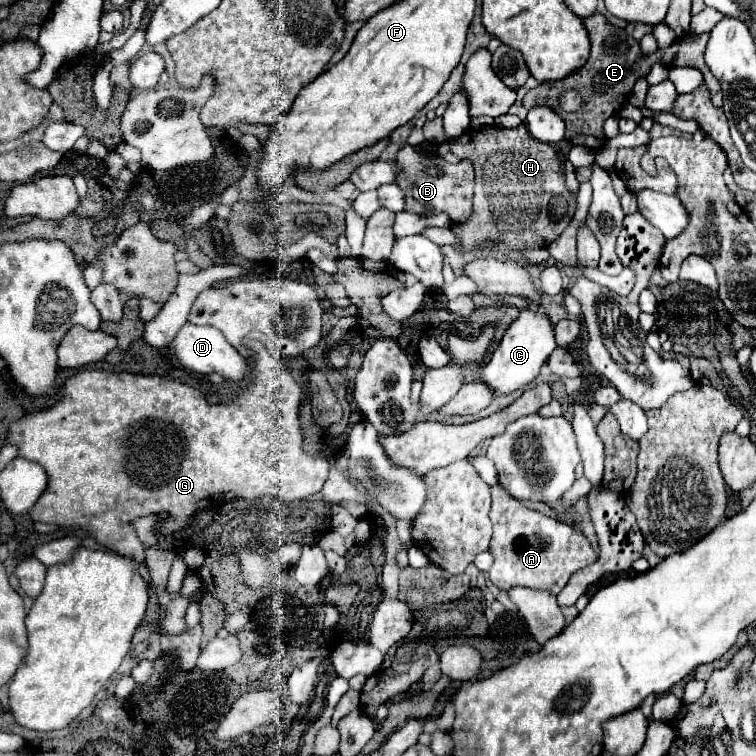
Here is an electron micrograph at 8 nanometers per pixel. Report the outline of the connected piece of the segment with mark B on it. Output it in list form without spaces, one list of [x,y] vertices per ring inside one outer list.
[[[404,145],[398,155],[396,155],[396,165],[398,165],[398,173],[396,173],[396,185],[404,191],[404,209],[418,213],[418,215],[434,215],[434,213],[448,213],[452,223],[464,223],[470,217],[472,211],[472,195],[474,195],[474,165],[470,161],[460,161],[460,163],[448,163],[440,157],[432,157],[432,161],[428,157],[424,157],[424,165],[422,165],[422,153],[418,153],[414,147]]]

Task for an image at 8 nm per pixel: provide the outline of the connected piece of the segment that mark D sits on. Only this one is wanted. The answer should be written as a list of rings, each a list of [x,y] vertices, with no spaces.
[[[186,323],[178,331],[178,335],[174,337],[170,347],[172,347],[176,359],[182,363],[182,367],[186,367],[190,371],[196,371],[196,373],[202,373],[202,375],[220,373],[220,375],[234,379],[234,381],[242,381],[244,377],[250,375],[248,361],[242,355],[238,355],[238,351],[234,351],[234,347],[214,327],[200,327],[200,325],[194,325],[194,323]]]

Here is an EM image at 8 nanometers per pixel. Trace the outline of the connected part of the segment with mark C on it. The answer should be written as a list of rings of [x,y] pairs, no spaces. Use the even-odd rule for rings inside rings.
[[[542,307],[520,309],[518,319],[510,323],[510,327],[506,329],[506,333],[504,333],[498,349],[494,351],[492,359],[484,365],[482,381],[486,385],[490,385],[496,395],[516,391],[518,387],[524,387],[538,377],[542,363],[550,357],[550,353],[554,349],[556,349],[554,329],[552,329],[548,315],[542,311]]]

